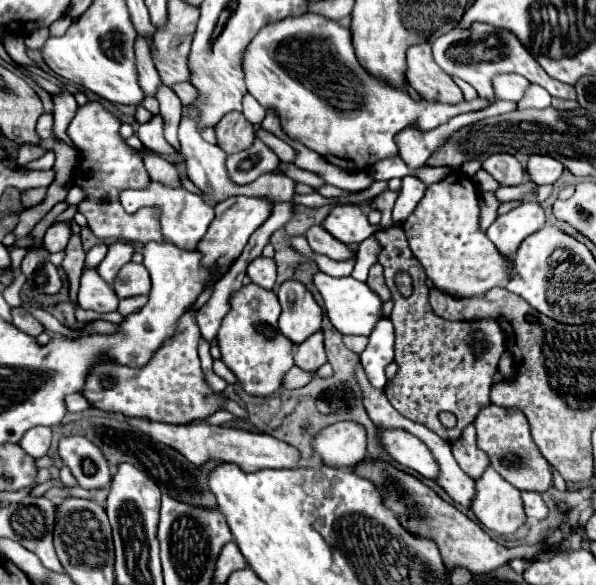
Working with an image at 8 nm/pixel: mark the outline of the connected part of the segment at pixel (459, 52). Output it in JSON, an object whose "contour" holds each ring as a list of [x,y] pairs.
{"contour":[[[473,23],[465,31],[453,29],[445,35],[441,35],[439,39],[433,41],[433,57],[445,73],[461,77],[463,81],[473,85],[475,91],[485,99],[493,97],[491,79],[497,73],[519,73],[519,75],[525,75],[531,83],[537,83],[537,85],[545,87],[553,97],[575,99],[575,87],[559,83],[559,81],[551,79],[545,71],[541,71],[541,65],[529,55],[525,45],[511,31],[497,29],[497,27],[487,25],[487,23]]]}

